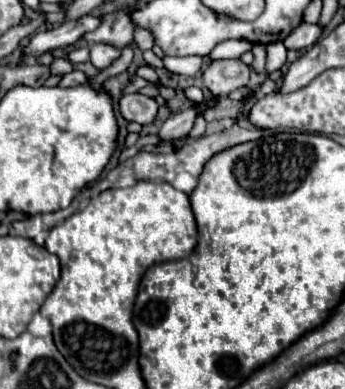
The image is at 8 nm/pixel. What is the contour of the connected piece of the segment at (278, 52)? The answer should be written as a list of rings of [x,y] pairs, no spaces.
[[[270,43],[266,45],[266,73],[272,73],[276,69],[280,69],[286,63],[286,47],[284,43]]]

